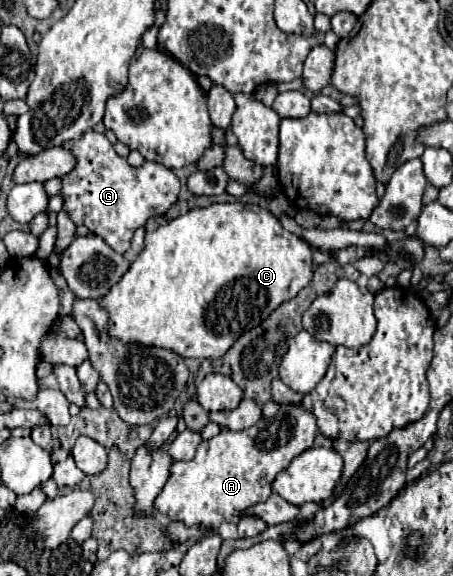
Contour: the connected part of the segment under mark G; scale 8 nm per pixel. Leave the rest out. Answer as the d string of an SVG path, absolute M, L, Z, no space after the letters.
M85 131L79 139L71 139L63 147L69 149L77 161L73 171L61 177L63 211L75 225L85 225L117 253L129 249L137 227L143 227L147 219L155 215L167 213L167 209L177 201L179 179L171 169L151 161L141 167L131 167L125 157L115 153L103 133Z

